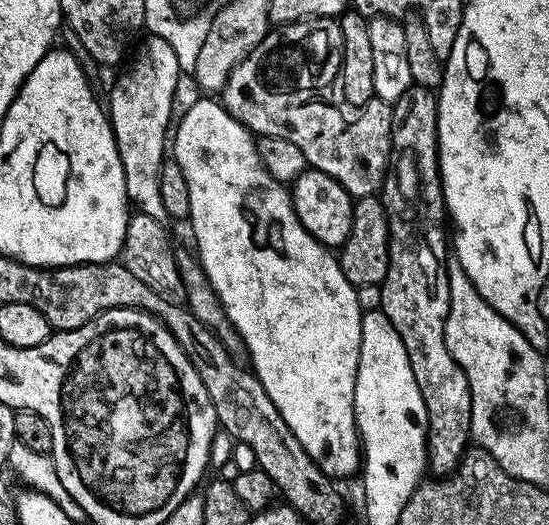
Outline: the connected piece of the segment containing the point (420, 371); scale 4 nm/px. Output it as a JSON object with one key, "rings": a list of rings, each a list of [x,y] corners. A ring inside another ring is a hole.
{"rings":[[[412,84],[407,91],[404,92],[391,106],[391,161],[387,167],[387,173],[383,176],[383,184],[381,187],[381,197],[383,207],[387,213],[387,223],[389,224],[389,268],[385,280],[378,287],[379,293],[378,305],[381,307],[385,317],[389,320],[389,324],[393,324],[393,328],[397,328],[397,336],[401,336],[401,344],[405,344],[405,352],[409,356],[409,364],[413,368],[413,380],[417,380],[417,388],[421,388],[421,400],[425,400],[425,412],[427,413],[427,460],[426,465],[429,467],[430,473],[435,476],[450,476],[458,471],[459,463],[463,461],[464,454],[469,449],[471,437],[471,400],[469,380],[465,376],[465,372],[461,368],[461,364],[457,364],[457,360],[453,360],[453,356],[449,352],[449,348],[445,344],[445,320],[449,316],[449,280],[447,279],[446,265],[449,261],[449,234],[443,231],[443,222],[445,226],[445,203],[443,200],[443,183],[439,180],[439,129],[437,128],[437,120],[439,119],[439,99],[436,91],[427,90],[424,86]]]}

